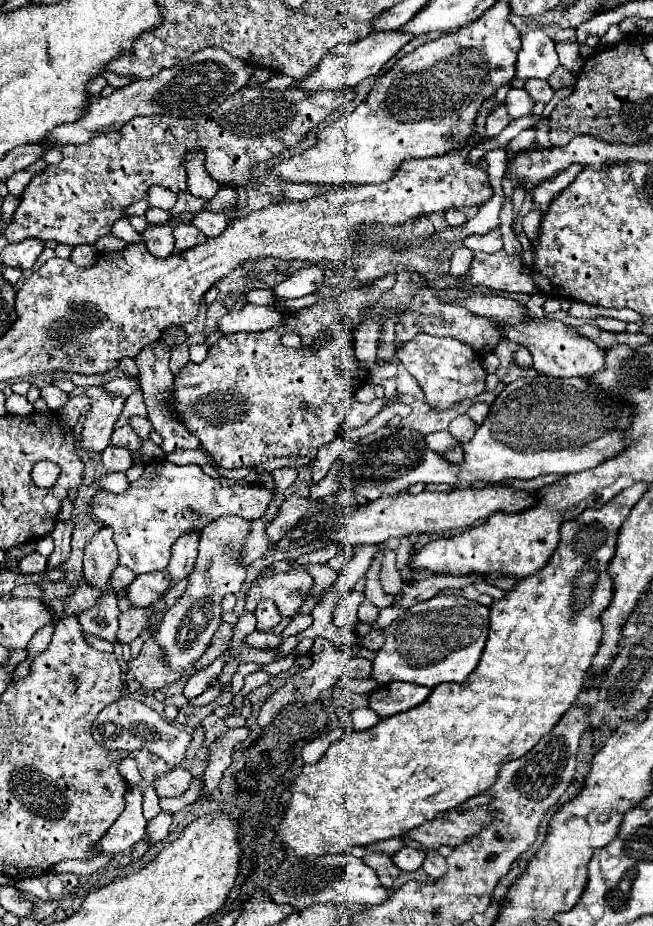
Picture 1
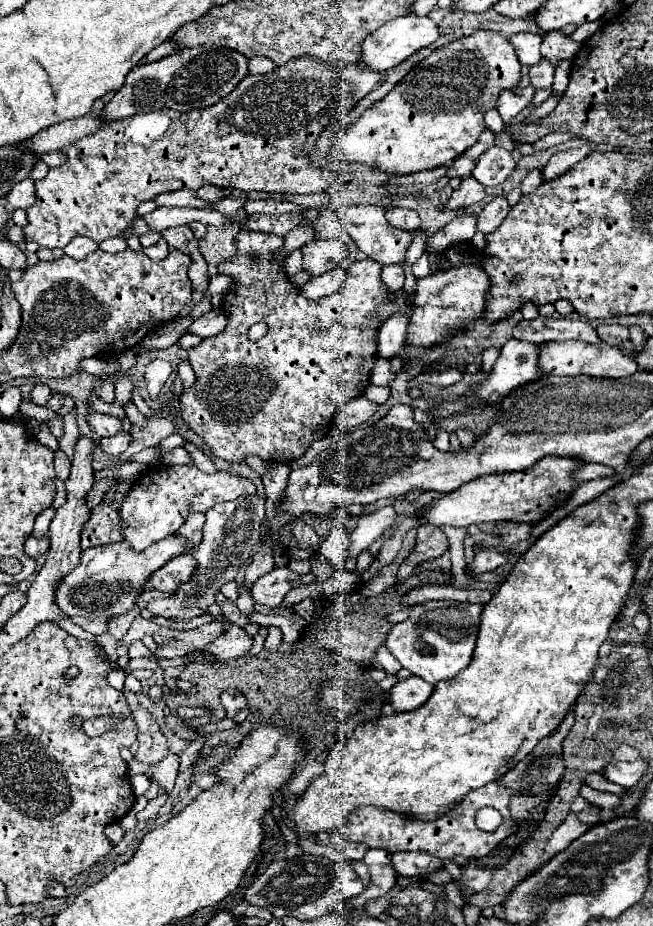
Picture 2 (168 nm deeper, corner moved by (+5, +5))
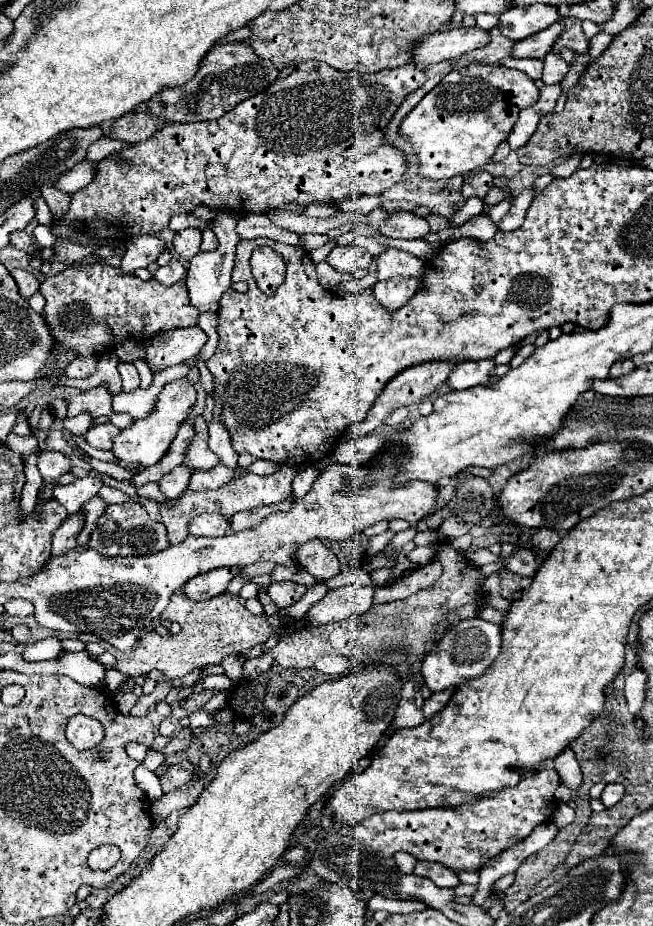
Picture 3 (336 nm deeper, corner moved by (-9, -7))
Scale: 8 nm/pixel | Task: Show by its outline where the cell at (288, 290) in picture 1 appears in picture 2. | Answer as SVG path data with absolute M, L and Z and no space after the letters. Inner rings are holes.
M339 239L327 241L311 241L303 247L303 269L307 269L313 277L333 269L347 257L347 245Z

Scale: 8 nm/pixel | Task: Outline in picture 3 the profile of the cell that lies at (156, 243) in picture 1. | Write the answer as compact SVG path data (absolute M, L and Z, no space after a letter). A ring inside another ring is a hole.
M171 259L169 265L157 269L155 279L157 279L159 283L163 283L163 285L173 285L173 283L181 281L185 275L187 275L187 269L185 269L177 259Z

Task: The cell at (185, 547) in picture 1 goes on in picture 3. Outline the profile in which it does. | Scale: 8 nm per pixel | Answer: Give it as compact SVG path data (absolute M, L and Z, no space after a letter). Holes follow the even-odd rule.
M203 513L191 521L189 533L195 537L221 537L229 533L229 523L225 517Z

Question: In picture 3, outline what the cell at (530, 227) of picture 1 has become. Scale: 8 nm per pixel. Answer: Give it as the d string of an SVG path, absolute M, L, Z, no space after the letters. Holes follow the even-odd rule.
M571 155L571 157L569 157L565 163L561 163L561 165L553 167L551 175L553 175L555 179L565 179L565 177L569 177L573 171L577 171L579 161L581 161L581 155Z

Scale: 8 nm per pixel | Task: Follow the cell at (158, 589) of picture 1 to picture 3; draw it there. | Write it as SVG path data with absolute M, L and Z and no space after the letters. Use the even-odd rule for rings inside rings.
M239 567L207 571L207 573L201 573L199 577L193 577L191 581L187 581L187 585L181 591L183 591L183 595L191 597L191 601L207 601L217 595L223 595L227 583L237 573L239 573Z

